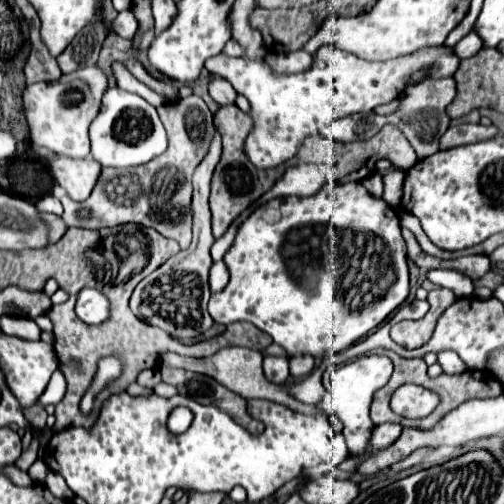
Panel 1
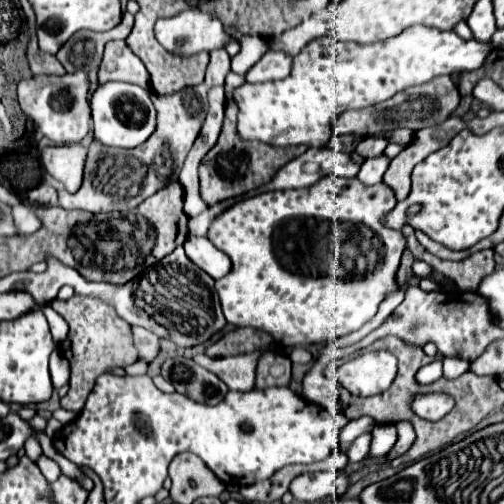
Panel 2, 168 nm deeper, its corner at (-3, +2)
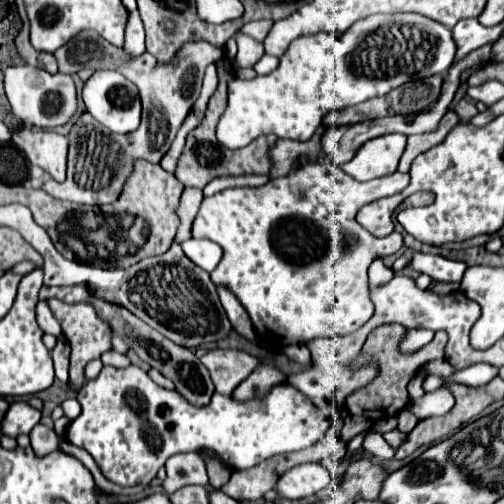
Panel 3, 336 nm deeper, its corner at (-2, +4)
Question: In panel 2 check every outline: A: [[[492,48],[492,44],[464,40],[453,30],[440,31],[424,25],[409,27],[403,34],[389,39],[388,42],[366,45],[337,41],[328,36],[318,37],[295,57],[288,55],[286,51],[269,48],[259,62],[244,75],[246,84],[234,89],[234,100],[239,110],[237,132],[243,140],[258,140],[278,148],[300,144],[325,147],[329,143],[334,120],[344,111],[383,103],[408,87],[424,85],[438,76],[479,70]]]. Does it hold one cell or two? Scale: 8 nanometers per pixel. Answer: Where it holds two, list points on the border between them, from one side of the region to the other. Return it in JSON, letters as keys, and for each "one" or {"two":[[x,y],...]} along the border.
{"A":{"two":[[294,57],[290,73],[283,78],[246,84]]}}

